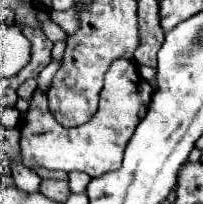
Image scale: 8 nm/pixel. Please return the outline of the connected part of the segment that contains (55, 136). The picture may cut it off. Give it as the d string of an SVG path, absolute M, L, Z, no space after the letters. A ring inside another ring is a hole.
M115 60L105 74L105 86L101 90L97 114L77 128L63 128L49 112L47 92L35 90L33 98L29 100L29 110L21 122L19 164L31 170L37 166L63 172L79 170L91 178L117 170L117 156L123 156L123 150L135 132L137 120L141 120L147 112L151 96L153 86L137 74L133 60Z

